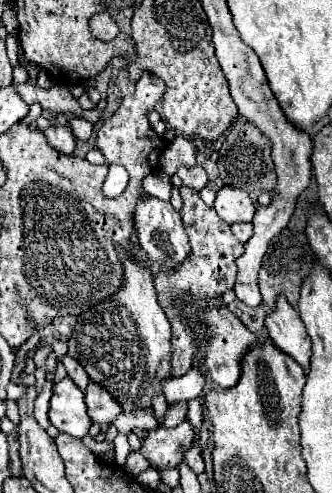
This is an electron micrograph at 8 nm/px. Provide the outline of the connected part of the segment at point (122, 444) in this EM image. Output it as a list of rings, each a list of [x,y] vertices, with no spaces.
[[[118,434],[114,438],[114,450],[116,450],[116,464],[118,466],[124,466],[126,462],[126,456],[130,454],[130,444],[126,440],[126,434]]]

